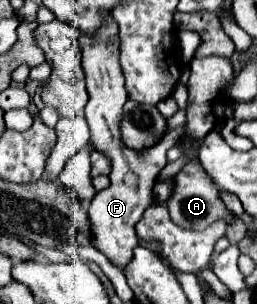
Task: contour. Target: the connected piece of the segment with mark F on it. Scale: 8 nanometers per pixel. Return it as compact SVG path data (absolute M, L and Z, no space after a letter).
M109 18L95 38L99 42L83 50L83 68L87 74L87 90L89 90L85 120L91 128L91 146L111 160L111 174L109 174L111 186L95 194L95 198L89 204L89 218L91 218L95 248L103 252L113 264L125 268L133 258L133 248L137 246L135 224L143 216L145 208L153 204L155 178L167 164L165 160L167 150L175 146L179 136L185 134L185 124L167 132L161 144L155 146L153 150L147 150L143 154L129 150L121 140L121 112L123 104L127 102L127 92L123 86L123 72L119 66L119 40L117 40L115 20Z

